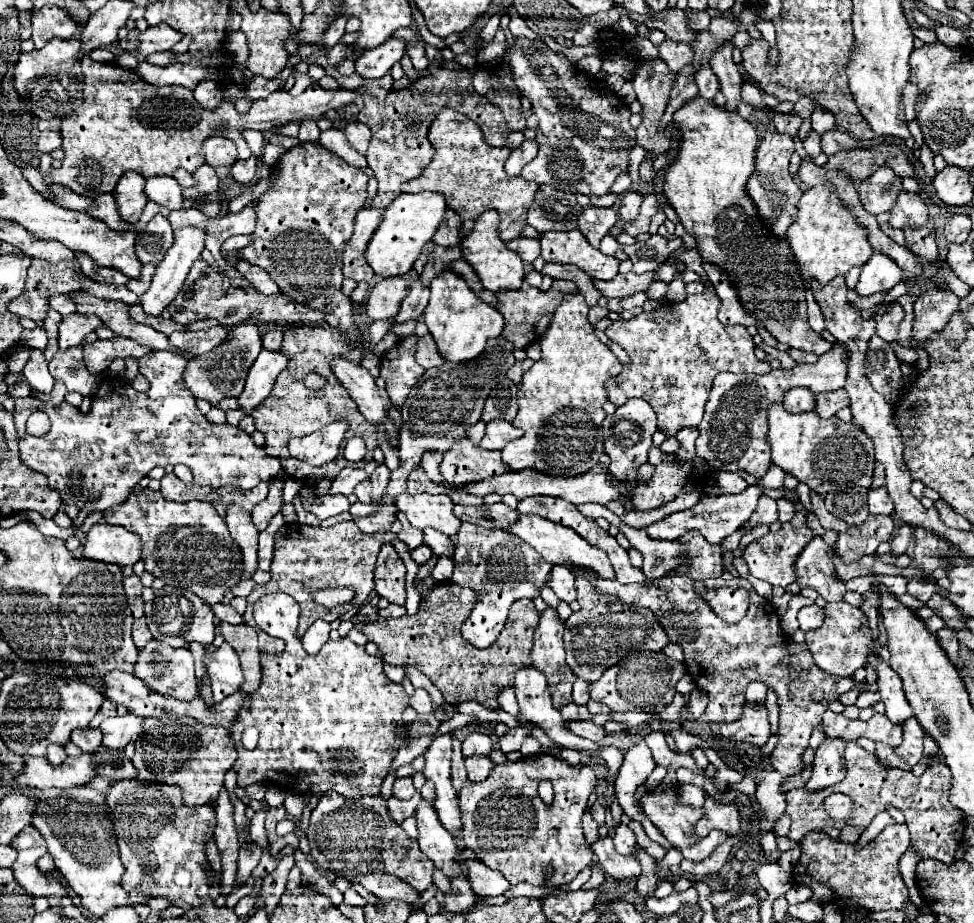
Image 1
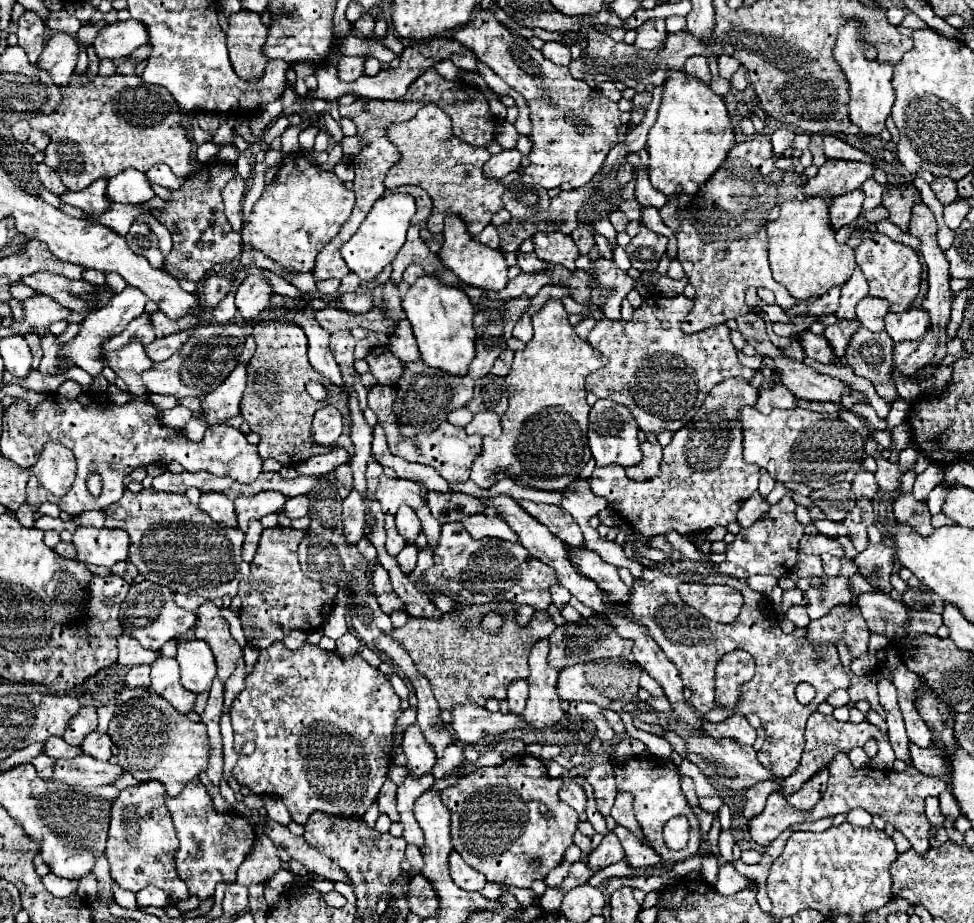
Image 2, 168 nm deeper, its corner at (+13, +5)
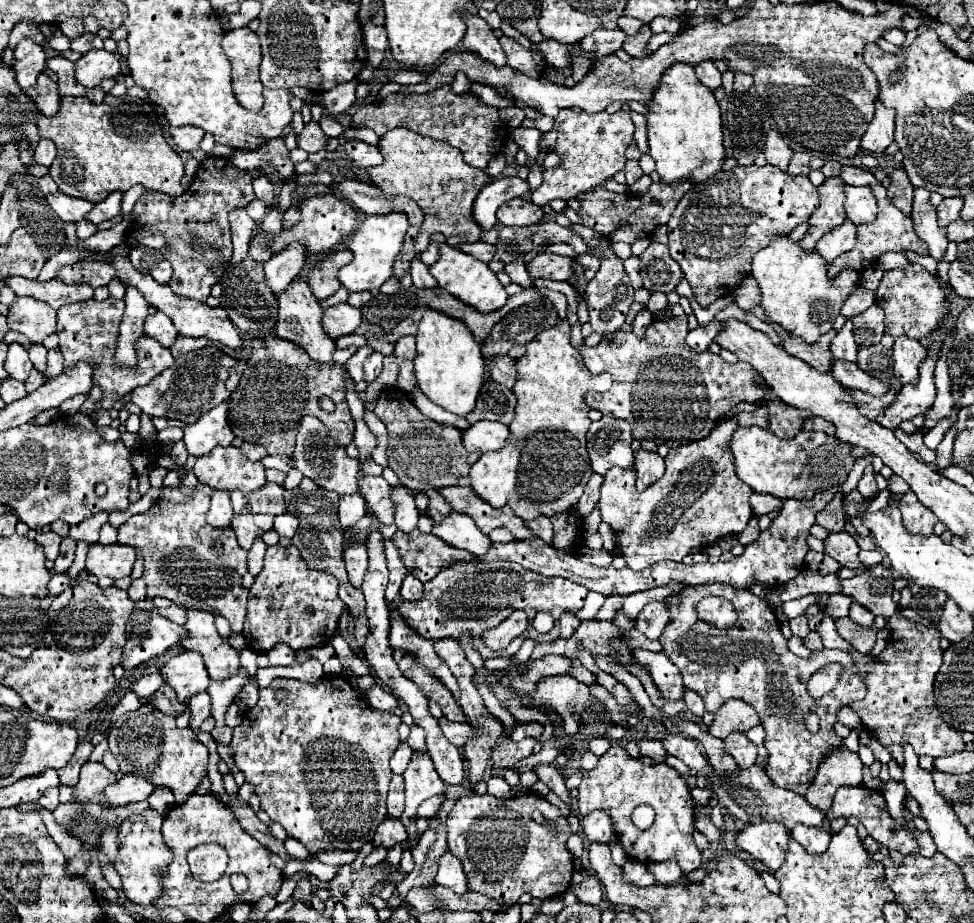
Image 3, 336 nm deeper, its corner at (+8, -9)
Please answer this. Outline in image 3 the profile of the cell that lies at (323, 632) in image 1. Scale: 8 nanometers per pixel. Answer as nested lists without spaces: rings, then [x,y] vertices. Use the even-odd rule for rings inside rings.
[[[287,644],[275,646],[267,656],[269,656],[271,666],[289,666],[295,662],[295,650],[289,648]]]

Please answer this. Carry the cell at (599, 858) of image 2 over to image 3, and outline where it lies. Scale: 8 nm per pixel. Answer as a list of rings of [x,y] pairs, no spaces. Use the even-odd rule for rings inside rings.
[[[595,876],[585,878],[581,884],[571,884],[569,890],[583,902],[583,904],[591,904],[591,906],[599,906],[599,902],[603,900],[603,890],[599,886],[599,880]]]

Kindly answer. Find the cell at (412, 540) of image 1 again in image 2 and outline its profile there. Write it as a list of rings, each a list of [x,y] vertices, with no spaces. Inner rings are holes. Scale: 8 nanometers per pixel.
[[[386,514],[386,550],[396,556],[404,546],[406,546],[406,540],[400,536],[398,528],[394,528],[394,516]]]

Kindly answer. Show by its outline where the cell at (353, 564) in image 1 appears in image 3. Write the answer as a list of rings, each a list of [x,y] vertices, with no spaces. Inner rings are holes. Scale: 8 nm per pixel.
[[[269,546],[265,552],[263,572],[255,576],[255,584],[249,588],[243,630],[247,648],[267,654],[279,642],[289,644],[293,650],[331,642],[337,632],[337,622],[345,610],[345,604],[337,594],[339,584],[331,584],[331,580],[331,574],[317,570],[311,572],[295,546]]]

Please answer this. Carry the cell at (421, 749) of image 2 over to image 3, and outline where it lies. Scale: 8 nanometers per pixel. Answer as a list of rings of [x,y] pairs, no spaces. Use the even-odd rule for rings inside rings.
[[[411,726],[411,732],[409,732],[409,738],[407,738],[407,744],[411,746],[411,750],[425,750],[425,734],[423,730],[419,730],[419,726]]]

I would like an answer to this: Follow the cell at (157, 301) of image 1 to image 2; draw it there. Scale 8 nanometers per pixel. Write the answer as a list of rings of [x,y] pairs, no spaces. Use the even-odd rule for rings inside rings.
[[[126,286],[126,290],[122,290],[120,294],[116,294],[104,308],[100,308],[94,314],[90,314],[82,322],[80,334],[74,340],[70,340],[68,344],[64,344],[60,356],[66,358],[66,360],[70,360],[74,366],[80,366],[82,370],[86,370],[90,376],[102,374],[102,360],[100,360],[100,356],[102,356],[102,342],[108,336],[116,336],[118,332],[124,332],[124,328],[126,328],[126,324],[130,324],[130,320],[142,316],[146,302],[148,302],[148,296],[144,296],[144,292],[138,292],[138,288]]]

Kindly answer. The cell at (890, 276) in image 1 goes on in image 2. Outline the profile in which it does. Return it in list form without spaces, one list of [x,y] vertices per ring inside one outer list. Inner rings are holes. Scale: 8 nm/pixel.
[[[856,268],[850,276],[850,280],[846,284],[842,284],[842,296],[840,296],[840,308],[836,310],[838,318],[844,318],[844,320],[854,320],[856,314],[854,314],[854,308],[856,304],[868,296],[868,282],[862,274],[860,268]]]

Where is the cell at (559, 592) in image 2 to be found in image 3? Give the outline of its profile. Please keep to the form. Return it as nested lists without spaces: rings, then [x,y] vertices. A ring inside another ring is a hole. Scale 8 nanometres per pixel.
[[[563,614],[563,618],[559,620],[559,626],[561,626],[561,636],[563,638],[571,638],[573,634],[575,634],[575,630],[579,628],[579,620],[577,620],[577,616],[573,616],[573,614]]]

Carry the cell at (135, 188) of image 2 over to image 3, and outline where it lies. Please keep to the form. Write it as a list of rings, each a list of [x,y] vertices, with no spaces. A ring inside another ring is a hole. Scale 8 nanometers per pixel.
[[[121,192],[109,194],[103,202],[95,204],[95,210],[87,212],[83,218],[93,222],[93,224],[99,224],[99,222],[105,222],[105,220],[113,220],[115,216],[121,214],[121,198],[123,198]]]

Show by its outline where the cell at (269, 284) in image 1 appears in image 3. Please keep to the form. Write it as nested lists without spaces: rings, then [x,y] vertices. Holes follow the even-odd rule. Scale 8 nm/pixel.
[[[209,156],[205,158],[199,168],[197,174],[189,186],[189,190],[185,190],[181,196],[167,196],[161,192],[147,192],[143,194],[135,206],[133,206],[133,222],[131,228],[127,232],[127,244],[129,248],[139,248],[141,244],[147,248],[155,248],[159,250],[173,266],[173,278],[169,282],[171,290],[175,294],[179,294],[181,298],[193,298],[193,300],[201,300],[205,302],[211,286],[219,282],[221,274],[223,274],[223,266],[231,260],[231,234],[229,234],[229,212],[235,210],[235,206],[247,206],[255,200],[253,194],[253,180],[263,176],[263,168],[255,168],[255,170],[241,170],[237,168],[229,158],[215,158]]]

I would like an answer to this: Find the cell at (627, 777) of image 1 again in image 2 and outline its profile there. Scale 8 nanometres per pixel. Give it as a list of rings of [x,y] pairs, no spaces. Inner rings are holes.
[[[604,762],[600,766],[594,766],[588,770],[586,780],[594,786],[594,796],[596,796],[596,806],[598,810],[608,816],[614,800],[616,800],[616,780],[614,780],[614,764],[612,762]]]

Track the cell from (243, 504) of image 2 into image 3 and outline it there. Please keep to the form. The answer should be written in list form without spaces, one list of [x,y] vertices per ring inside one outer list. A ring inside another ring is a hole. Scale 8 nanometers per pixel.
[[[241,514],[235,516],[231,528],[237,534],[237,542],[243,550],[249,550],[255,536],[263,536],[267,530],[273,528],[273,516],[265,514]]]

